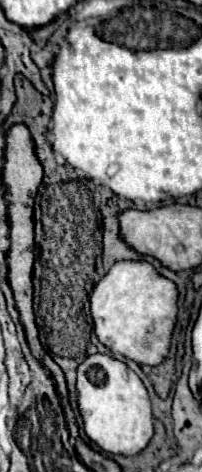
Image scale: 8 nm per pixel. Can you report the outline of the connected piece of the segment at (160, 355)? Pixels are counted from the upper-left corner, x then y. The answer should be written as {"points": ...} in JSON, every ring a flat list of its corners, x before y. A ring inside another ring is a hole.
{"points":[[115,262,91,294,91,314,99,342,141,366,159,366,171,348,177,322,177,296,177,284,161,276,151,262]]}

